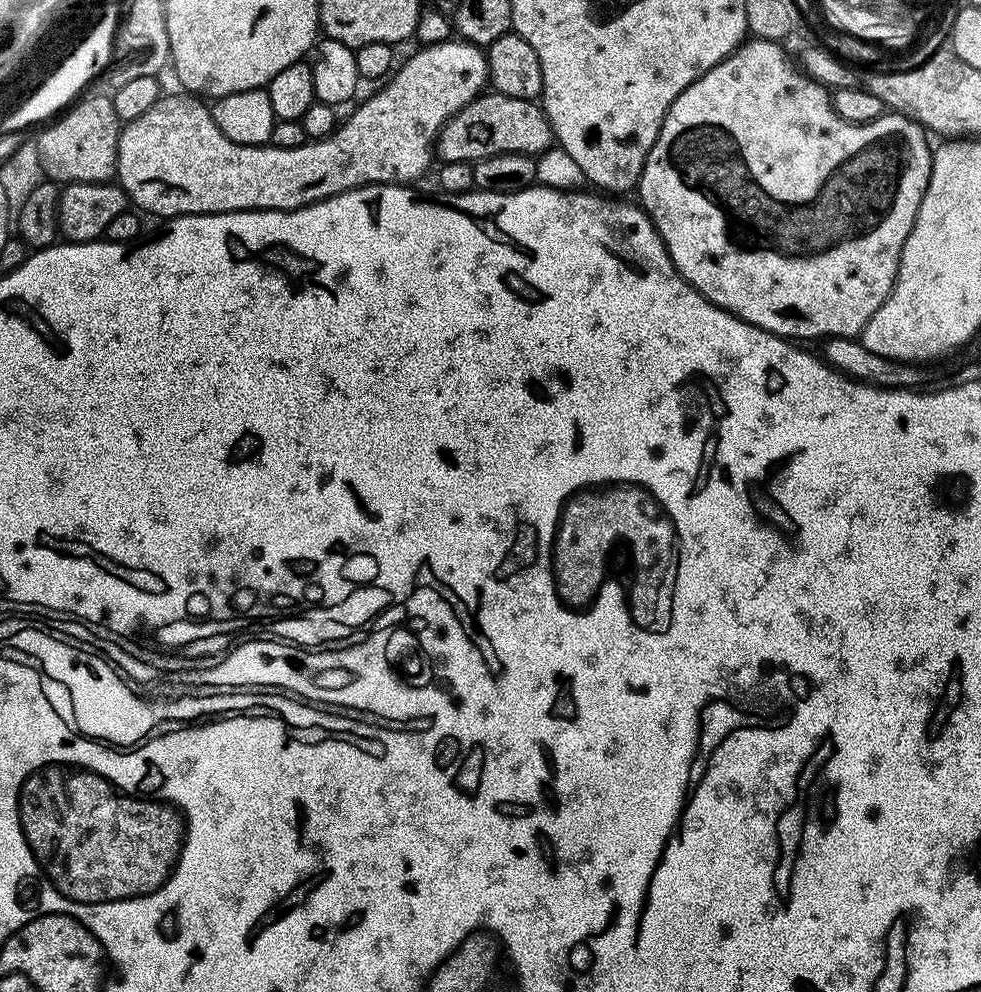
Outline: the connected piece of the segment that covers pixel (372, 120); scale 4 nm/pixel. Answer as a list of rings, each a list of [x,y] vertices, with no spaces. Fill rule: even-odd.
[[[449,38],[437,44],[425,44],[417,47],[417,49],[417,52],[414,53],[401,68],[399,65],[399,67],[391,73],[387,83],[380,86],[385,86],[385,88],[378,89],[369,100],[362,101],[345,120],[343,117],[342,123],[335,131],[332,131],[323,139],[309,139],[307,144],[298,146],[294,150],[278,150],[271,146],[261,146],[259,144],[246,146],[245,144],[230,142],[230,138],[226,138],[226,134],[222,134],[222,130],[218,130],[209,105],[205,103],[203,99],[197,98],[192,94],[179,94],[180,96],[161,95],[160,101],[154,106],[150,106],[150,110],[146,110],[146,114],[142,114],[142,118],[129,120],[120,129],[118,158],[116,159],[116,176],[118,177],[118,183],[120,187],[127,192],[129,201],[131,201],[141,213],[153,212],[154,215],[160,216],[159,218],[202,216],[213,212],[254,212],[257,210],[291,212],[293,208],[305,208],[307,204],[317,204],[320,200],[348,192],[352,188],[361,188],[367,184],[411,185],[413,182],[416,182],[412,180],[418,179],[428,167],[430,167],[429,169],[433,167],[432,160],[434,161],[436,137],[440,135],[442,126],[447,122],[448,117],[458,114],[458,110],[462,110],[462,106],[466,106],[475,96],[481,95],[488,84],[488,58],[483,47],[469,44],[468,41],[459,38]]]

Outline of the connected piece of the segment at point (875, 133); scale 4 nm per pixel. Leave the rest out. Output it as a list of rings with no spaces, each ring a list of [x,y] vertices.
[[[763,38],[751,40],[741,44],[721,64],[715,64],[705,76],[698,77],[686,90],[682,90],[682,94],[678,94],[644,163],[638,185],[639,207],[648,213],[652,225],[658,230],[680,277],[694,290],[701,292],[710,303],[725,308],[747,324],[773,332],[775,336],[795,338],[797,341],[819,341],[833,336],[859,337],[878,306],[886,302],[896,285],[900,255],[912,232],[916,215],[922,206],[922,198],[932,177],[934,152],[931,147],[928,149],[929,137],[920,124],[896,111],[889,111],[874,118],[874,122],[865,124],[838,118],[829,89],[804,75],[794,63],[793,57],[791,60],[780,49],[781,45],[777,41]]]

